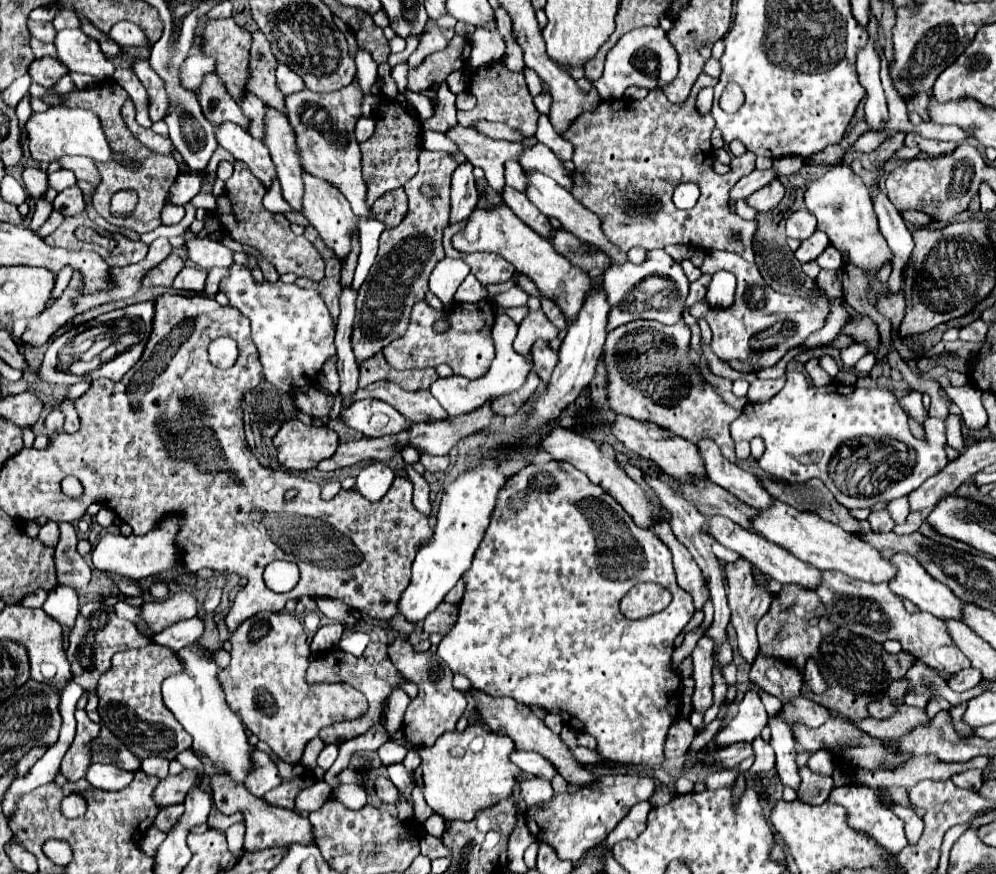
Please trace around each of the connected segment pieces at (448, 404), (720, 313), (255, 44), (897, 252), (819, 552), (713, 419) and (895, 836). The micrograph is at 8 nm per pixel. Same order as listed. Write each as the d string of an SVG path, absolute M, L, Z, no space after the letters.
M500 314L496 316L496 322L494 322L494 328L492 328L492 338L495 345L495 359L488 370L486 376L482 378L476 378L476 380L468 380L464 376L448 376L448 378L438 378L430 392L432 396L440 402L440 406L450 414L450 416L460 416L460 414L468 414L476 408L480 408L488 398L498 398L498 396L504 396L504 394L510 394L514 390L518 390L528 372L532 370L532 362L528 362L524 356L520 356L514 348L512 348L512 342L516 338L518 331L518 325L514 324L512 318Z
M724 250L707 252L700 269L702 273L710 275L724 269L732 272L738 280L736 296L730 308L720 308L720 310L710 306L702 308L702 300L698 300L690 308L692 316L704 318L712 328L712 352L722 362L730 364L734 370L758 372L762 368L774 366L788 350L802 346L812 332L820 330L830 314L832 300L822 290L812 292L810 296L778 294L770 286L766 286L758 268L752 262L746 262L744 258L736 254L730 254Z
M254 32L252 34L252 50L250 50L250 72L252 78L248 82L248 90L252 94L258 94L258 98L268 104L274 106L278 112L282 112L286 116L286 106L284 106L284 94L278 90L276 86L276 66L278 60L274 58L272 50L270 50L270 42L266 40L266 36L262 32Z
M872 188L870 196L872 196L874 210L876 210L876 216L880 222L880 232L886 238L886 242L894 254L888 288L890 288L890 292L898 294L902 286L902 270L910 258L914 242L912 242L912 236L910 236L902 216L898 214L898 210L894 210L894 206L888 202L888 198L878 188Z
M774 500L774 504L770 508L760 510L758 518L754 520L754 530L760 536L764 536L766 540L776 542L778 546L790 550L796 558L800 558L820 570L838 570L852 578L872 582L872 584L890 582L896 576L894 564L886 558L882 558L882 554L878 550L874 550L874 546L870 546L868 542L860 540L852 532L846 532L844 528L840 528L828 520L822 520L816 514L798 512L796 508L780 502L780 500Z
M688 344L678 348L652 348L648 352L630 352L624 356L604 356L608 366L608 400L610 408L618 414L634 420L654 422L672 434L678 434L692 444L702 438L710 438L722 450L728 462L736 462L734 440L730 436L730 424L740 416L740 410L724 404L710 384L700 382L688 360Z
M850 784L846 788L834 790L828 800L844 804L848 810L848 824L856 830L874 834L874 838L882 842L882 846L886 846L886 850L892 854L898 854L908 844L904 836L904 824L896 814L892 814L892 810L878 802L872 788Z

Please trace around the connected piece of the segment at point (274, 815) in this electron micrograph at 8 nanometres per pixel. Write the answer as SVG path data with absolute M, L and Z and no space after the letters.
M196 754L202 764L204 764L204 774L210 778L210 786L212 786L212 796L214 796L214 804L218 806L220 812L226 815L232 815L235 812L244 814L244 822L246 822L246 840L244 840L244 850L254 852L254 850L266 850L266 848L274 848L274 846L288 846L288 844L312 844L314 836L312 836L312 826L308 822L308 818L302 818L298 812L294 810L286 810L286 808L278 808L278 806L270 806L268 802L264 802L262 798L250 794L246 790L246 786L242 782L234 782L232 778L226 778L226 774L218 774L218 770L214 770L210 766L210 762L206 762L206 758L202 758L202 754Z

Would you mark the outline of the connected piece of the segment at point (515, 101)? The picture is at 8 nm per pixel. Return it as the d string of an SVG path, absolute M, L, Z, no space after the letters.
M502 60L492 62L488 66L480 66L476 72L470 76L470 88L468 92L478 98L476 106L472 112L458 112L458 122L466 128L472 128L478 120L488 120L488 122L502 122L508 124L510 128L518 130L524 138L532 138L536 134L536 122L538 122L538 110L534 108L534 102L530 98L526 80L522 74L510 72Z

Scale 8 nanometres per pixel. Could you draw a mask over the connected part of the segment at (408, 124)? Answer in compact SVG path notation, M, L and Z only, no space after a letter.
M386 100L376 110L376 130L370 140L360 144L362 150L362 174L368 184L368 202L376 202L388 190L404 186L418 172L418 154L422 150L422 122L412 114L412 108L400 106L394 100Z

